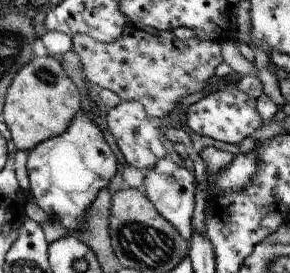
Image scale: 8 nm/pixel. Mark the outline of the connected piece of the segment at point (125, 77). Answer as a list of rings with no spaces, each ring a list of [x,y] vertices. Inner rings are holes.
[[[129,22],[122,36],[110,44],[86,34],[73,34],[72,42],[83,75],[96,88],[111,90],[122,101],[141,102],[148,116],[154,118],[167,116],[180,100],[202,91],[223,63],[221,43],[216,40],[181,40],[172,31],[159,31],[140,22]]]

